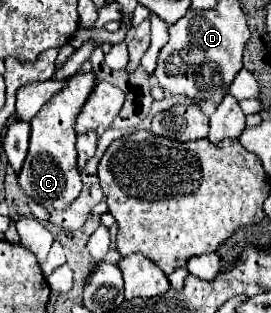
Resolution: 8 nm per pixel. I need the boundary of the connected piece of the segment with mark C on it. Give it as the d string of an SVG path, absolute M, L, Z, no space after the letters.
M94 73L74 75L68 79L68 85L50 97L50 101L40 109L40 113L30 121L32 135L30 135L30 151L18 175L20 189L38 205L46 209L66 209L82 189L80 173L76 169L76 131L74 121L78 109L82 109L86 95L94 87Z

